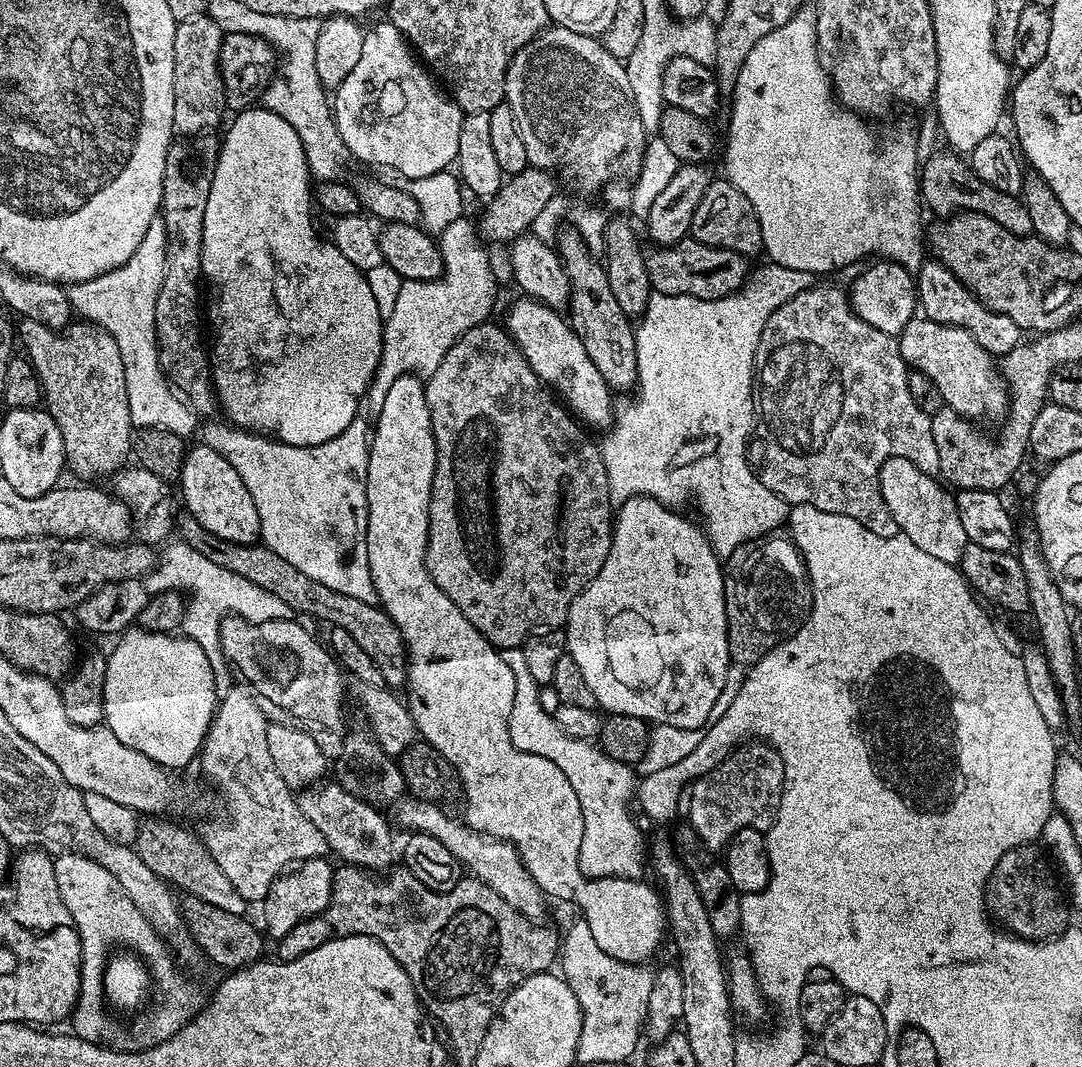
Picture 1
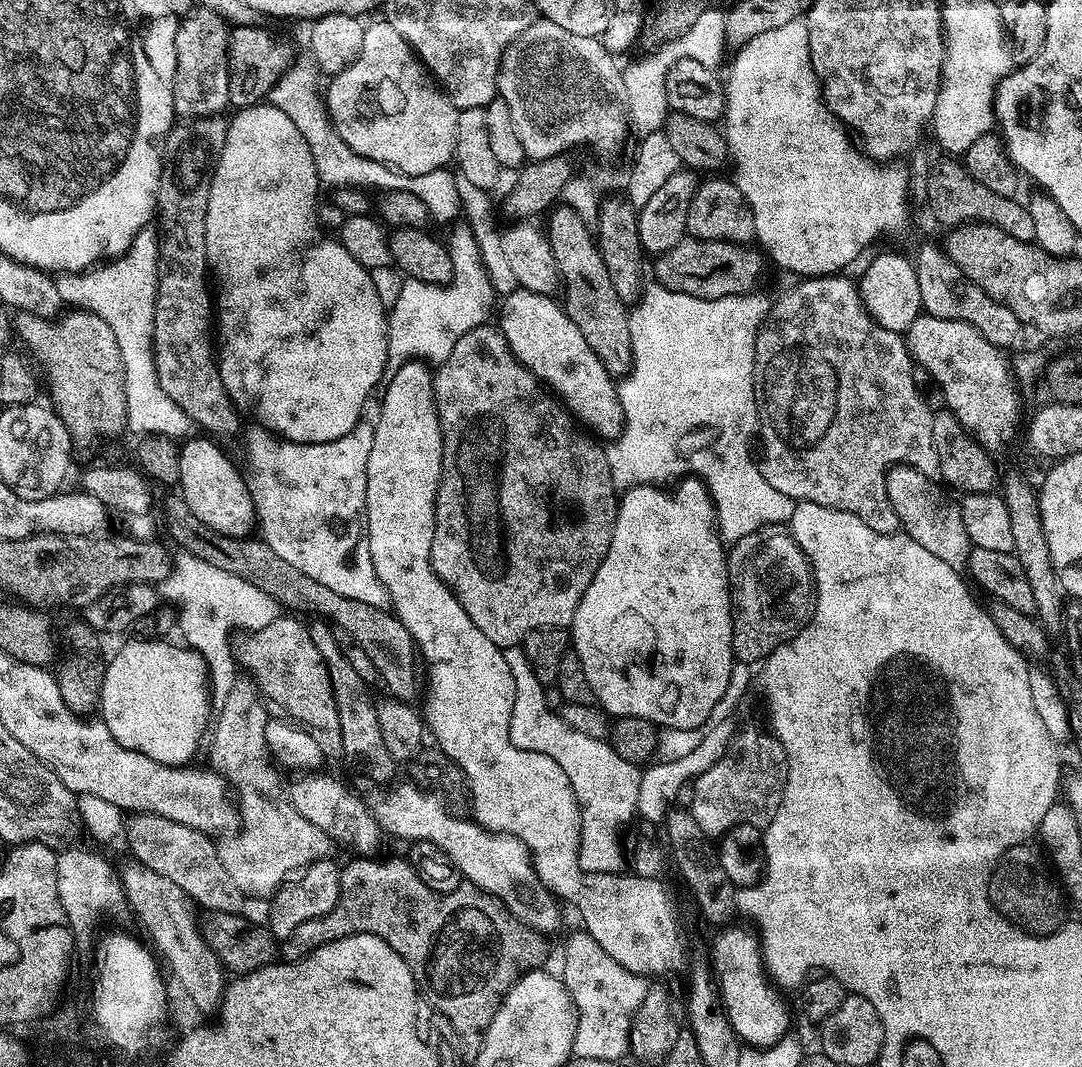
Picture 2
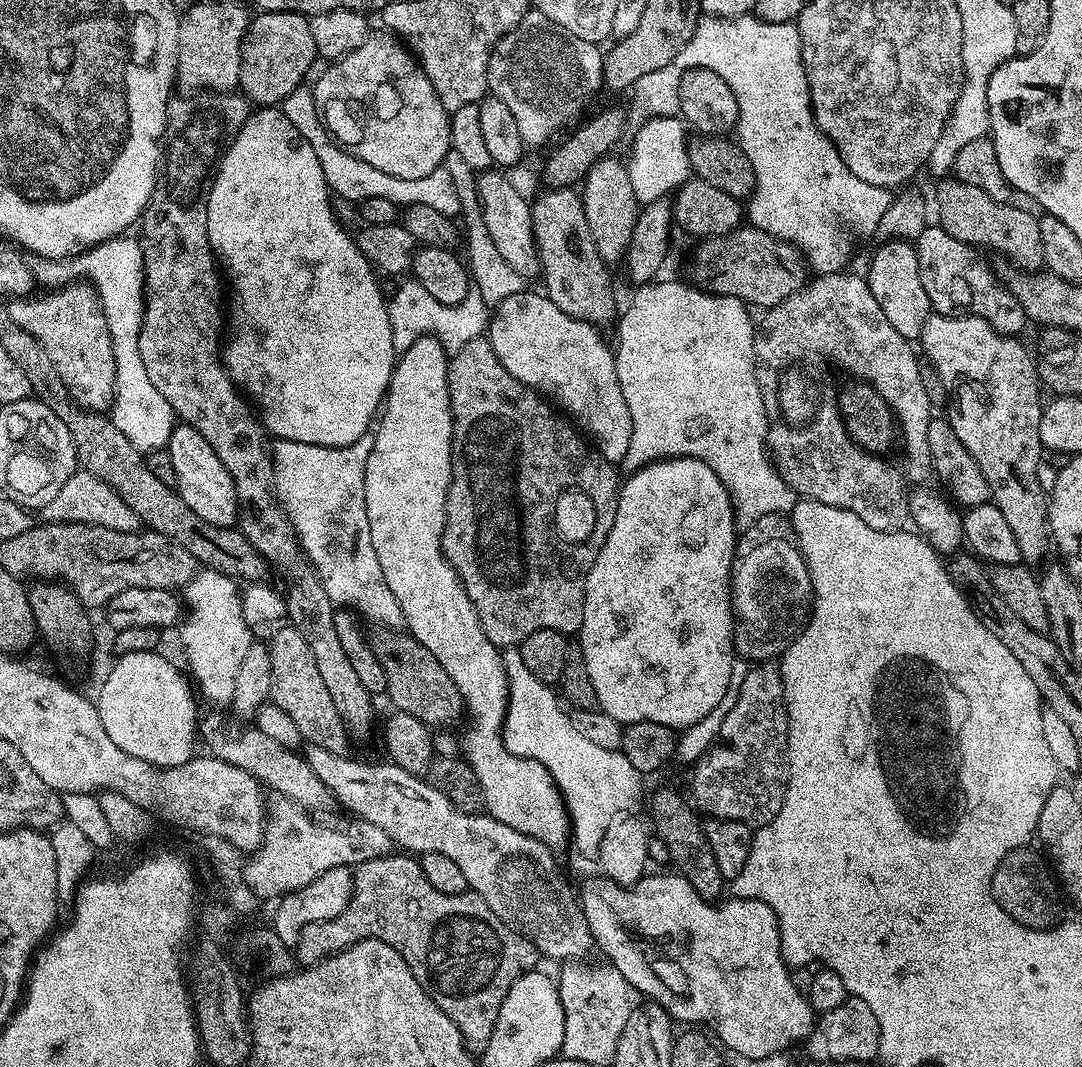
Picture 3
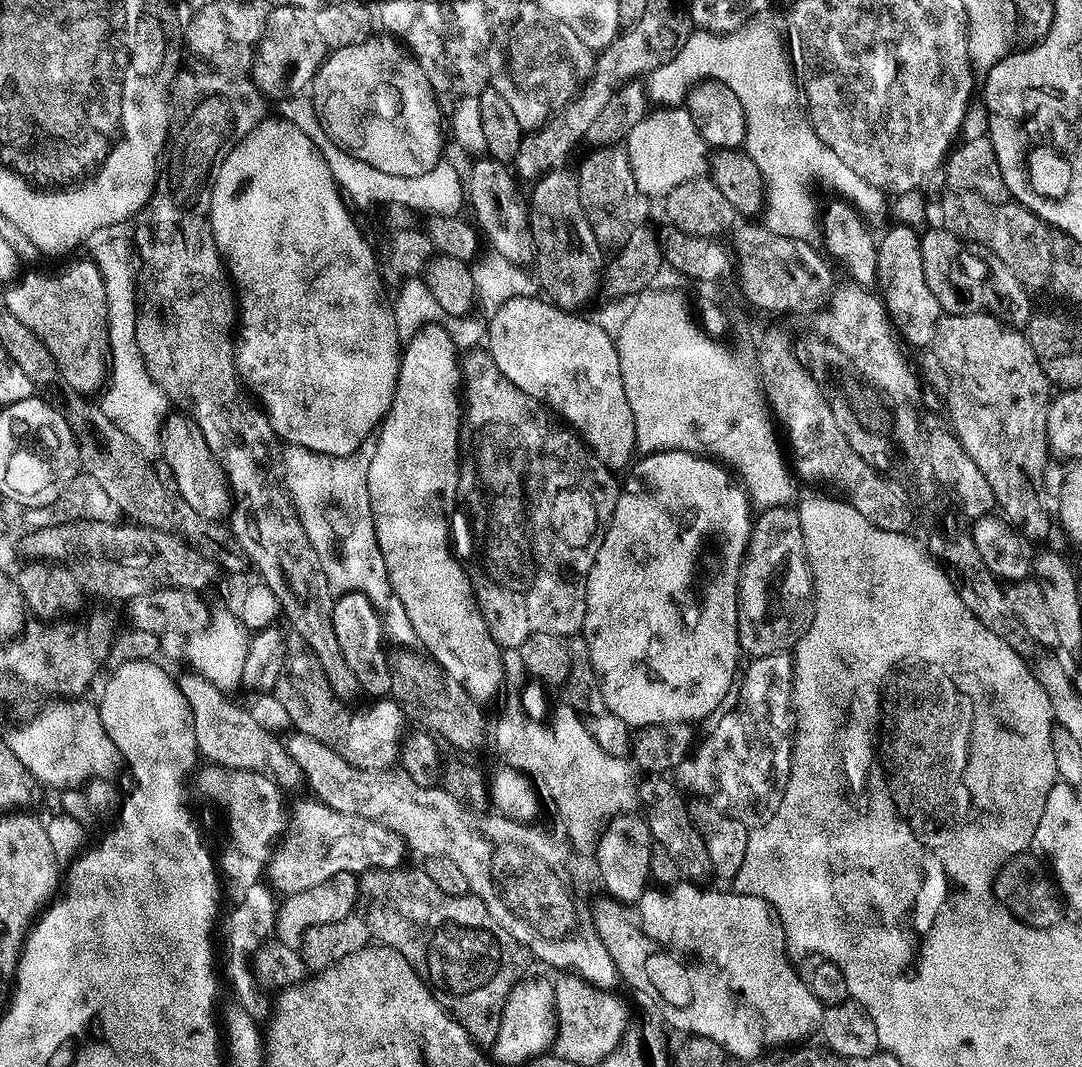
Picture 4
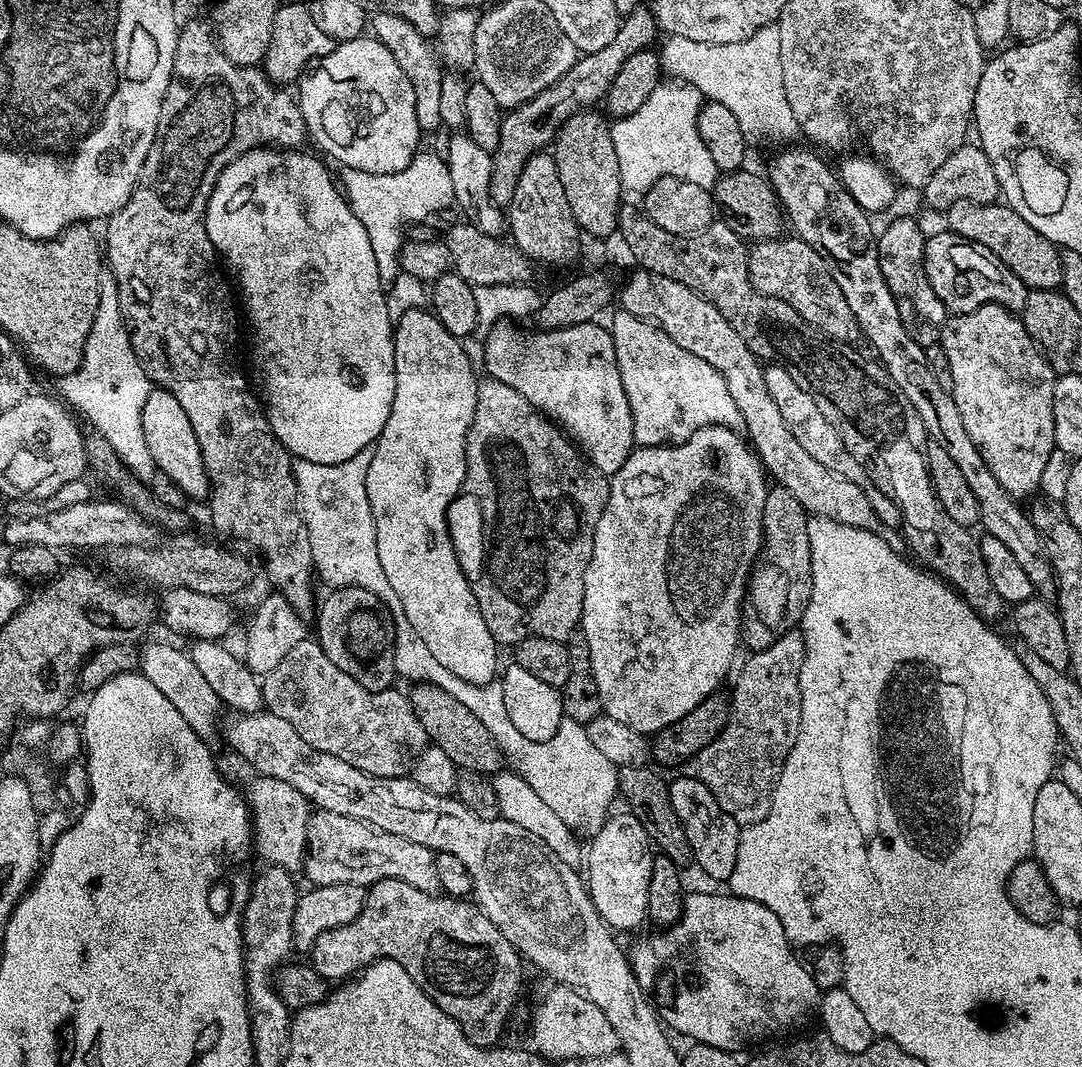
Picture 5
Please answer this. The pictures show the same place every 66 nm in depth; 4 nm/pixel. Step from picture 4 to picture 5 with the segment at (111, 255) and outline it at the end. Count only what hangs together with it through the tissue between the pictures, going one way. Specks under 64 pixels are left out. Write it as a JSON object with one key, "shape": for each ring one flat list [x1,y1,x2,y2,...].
{"shape":[[101,279,100,289,104,292,104,304,98,302,94,326,84,347,83,362,78,371,57,381,61,392,59,395,71,409,82,418,84,416,99,435,110,442,137,481,148,482,155,472,155,464,147,449,145,434,142,433,142,410,152,383,132,349,132,337,120,312,116,280]]}

